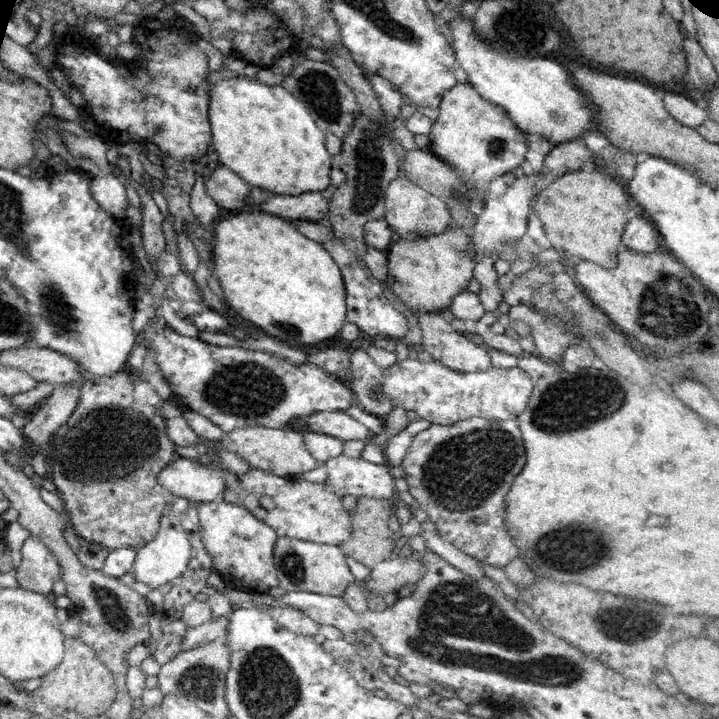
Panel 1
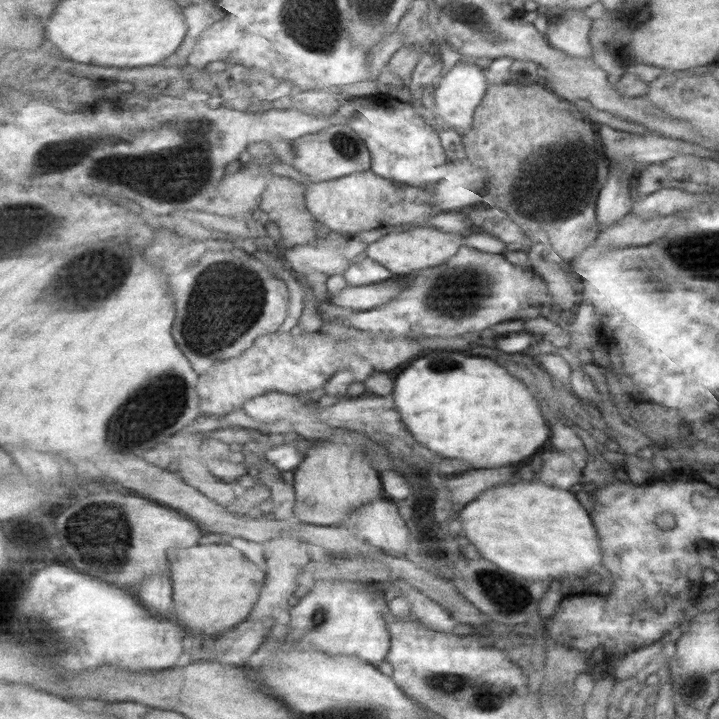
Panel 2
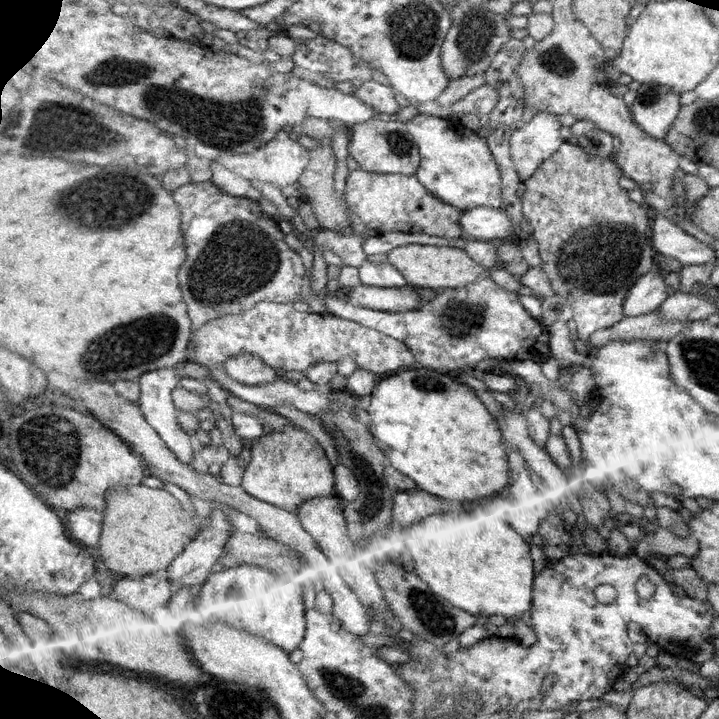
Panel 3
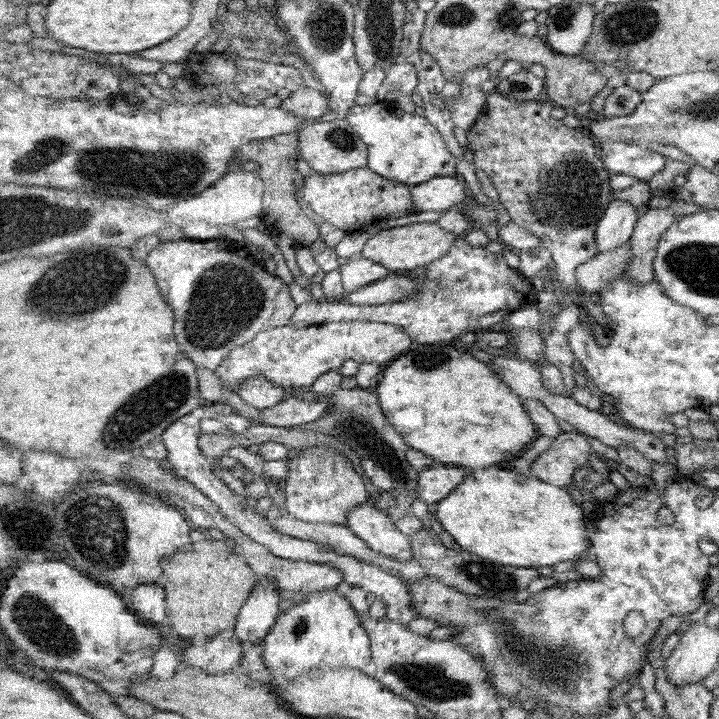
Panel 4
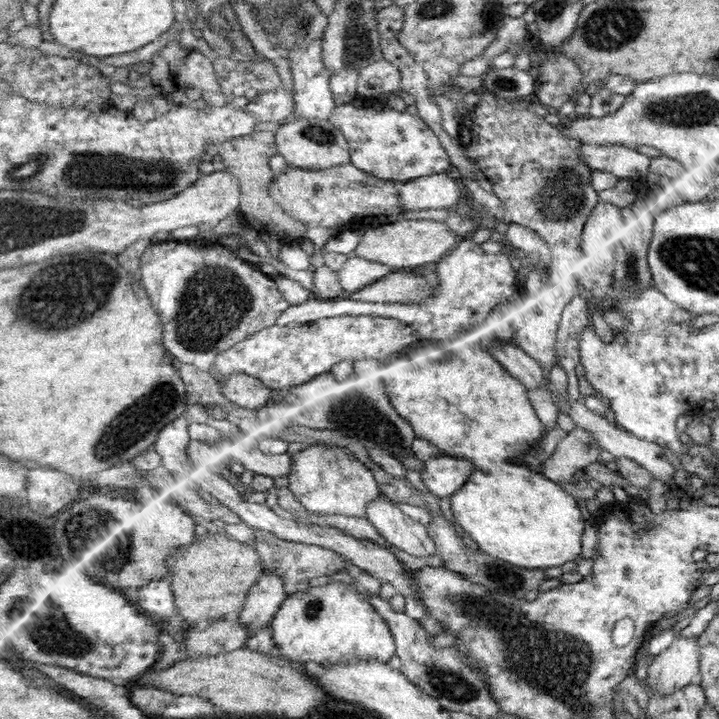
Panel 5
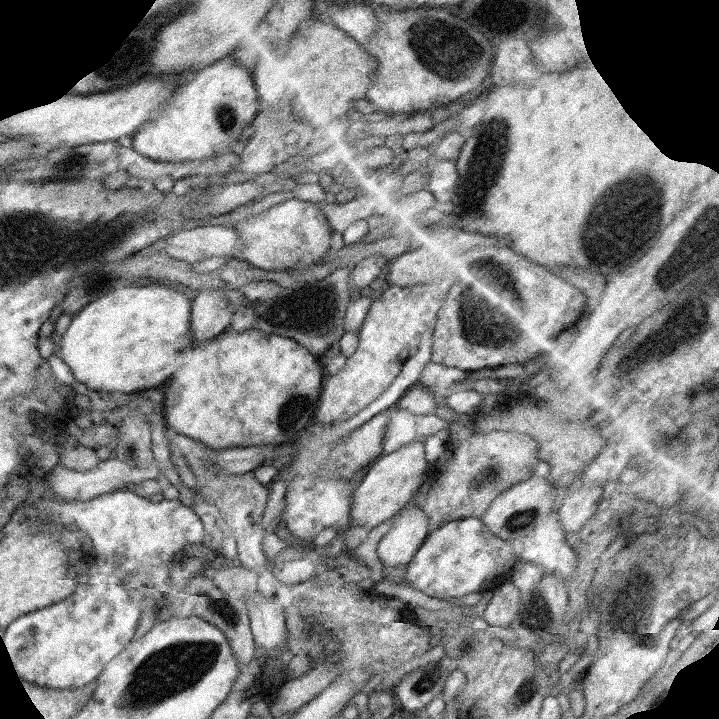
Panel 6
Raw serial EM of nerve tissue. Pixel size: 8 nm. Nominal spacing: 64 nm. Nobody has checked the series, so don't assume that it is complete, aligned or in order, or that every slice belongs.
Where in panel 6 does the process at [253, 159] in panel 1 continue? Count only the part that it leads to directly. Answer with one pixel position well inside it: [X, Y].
[121, 342]

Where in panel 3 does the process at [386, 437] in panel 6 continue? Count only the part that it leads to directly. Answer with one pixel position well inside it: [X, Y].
[378, 273]

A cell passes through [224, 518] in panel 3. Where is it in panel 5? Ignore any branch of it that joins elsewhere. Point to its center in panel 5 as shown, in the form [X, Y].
[266, 598]

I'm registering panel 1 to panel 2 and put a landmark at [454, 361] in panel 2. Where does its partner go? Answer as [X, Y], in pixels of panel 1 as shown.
[277, 328]

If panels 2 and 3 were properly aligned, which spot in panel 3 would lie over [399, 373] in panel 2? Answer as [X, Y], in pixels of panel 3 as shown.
[384, 379]

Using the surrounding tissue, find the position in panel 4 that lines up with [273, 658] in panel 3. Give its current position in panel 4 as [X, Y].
[349, 677]

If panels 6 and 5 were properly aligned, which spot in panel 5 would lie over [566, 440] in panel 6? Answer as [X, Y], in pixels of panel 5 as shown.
[243, 168]

